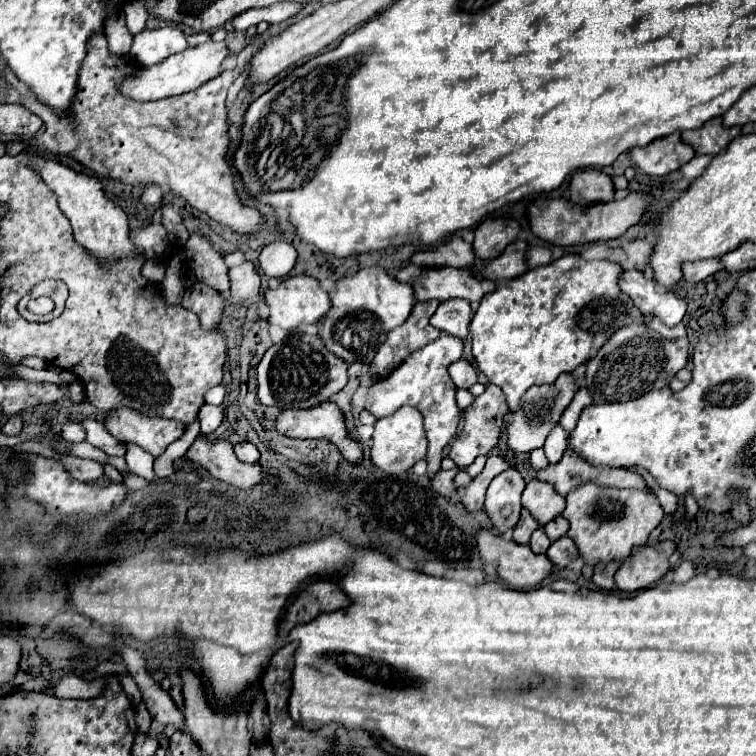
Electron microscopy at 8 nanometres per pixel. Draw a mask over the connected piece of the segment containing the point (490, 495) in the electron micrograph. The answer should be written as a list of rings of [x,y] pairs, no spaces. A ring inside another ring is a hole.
[[[509,468],[507,472],[501,472],[495,480],[491,480],[485,496],[485,512],[489,514],[497,534],[503,534],[505,530],[515,528],[521,512],[523,488],[525,488],[525,480],[515,468]],[[505,504],[513,506],[513,514],[507,520],[501,518],[501,508]]]

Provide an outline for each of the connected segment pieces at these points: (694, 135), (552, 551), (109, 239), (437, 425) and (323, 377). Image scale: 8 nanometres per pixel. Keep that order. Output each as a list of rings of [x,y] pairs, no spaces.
[[[713,118],[709,120],[703,128],[699,130],[685,130],[681,134],[681,138],[687,144],[695,146],[697,154],[709,154],[709,156],[717,156],[721,154],[727,144],[741,134],[741,126],[733,126],[733,128],[725,128],[721,118]]]
[[[561,536],[559,540],[551,542],[547,556],[555,566],[567,566],[569,562],[579,558],[579,552],[577,552],[577,546],[573,544],[573,540],[569,536]]]
[[[35,152],[29,160],[29,166],[45,180],[45,184],[57,194],[59,208],[67,216],[67,220],[73,226],[75,240],[85,246],[91,254],[95,254],[101,262],[111,262],[115,258],[125,258],[129,254],[135,254],[137,248],[129,240],[129,226],[127,226],[127,214],[115,206],[101,188],[101,182],[89,174],[75,172],[73,168],[47,158],[39,152]]]
[[[443,334],[435,342],[411,352],[397,370],[393,370],[387,378],[377,380],[369,386],[367,390],[367,402],[365,408],[375,416],[383,418],[393,414],[401,406],[413,406],[423,414],[425,420],[425,430],[427,430],[427,440],[429,440],[429,452],[427,452],[427,476],[433,478],[441,470],[441,450],[451,442],[451,438],[457,432],[461,410],[455,404],[455,392],[457,388],[453,386],[447,366],[455,360],[459,360],[463,352],[463,342]]]
[[[295,332],[283,342],[271,346],[259,366],[257,366],[257,386],[259,400],[265,406],[275,406],[281,410],[289,408],[311,408],[315,404],[327,402],[347,384],[347,364],[333,356],[319,336]]]

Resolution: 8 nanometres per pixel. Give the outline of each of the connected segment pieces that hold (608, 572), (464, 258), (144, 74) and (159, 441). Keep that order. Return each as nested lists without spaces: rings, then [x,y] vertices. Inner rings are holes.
[[[597,564],[595,572],[593,572],[593,584],[599,590],[613,590],[615,582],[613,582],[613,574],[617,572],[619,564]]]
[[[451,238],[441,246],[419,250],[413,254],[411,262],[417,266],[453,266],[453,268],[467,268],[475,262],[473,246],[461,238]]]
[[[205,42],[193,48],[187,48],[185,52],[177,56],[169,56],[169,60],[163,60],[161,64],[155,64],[153,68],[141,68],[137,76],[131,76],[121,84],[121,92],[131,96],[133,100],[161,100],[169,96],[177,96],[183,92],[191,92],[199,88],[201,84],[217,78],[223,72],[223,60],[229,56],[225,42]]]
[[[131,408],[111,412],[105,420],[105,426],[119,442],[135,442],[155,458],[165,452],[169,442],[181,438],[185,432],[177,422],[137,416],[137,412],[133,412]]]

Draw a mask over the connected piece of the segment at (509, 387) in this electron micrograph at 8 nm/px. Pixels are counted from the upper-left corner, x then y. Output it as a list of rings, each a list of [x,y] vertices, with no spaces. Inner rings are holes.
[[[567,254],[547,266],[527,270],[525,274],[501,284],[495,292],[485,296],[473,314],[469,324],[473,336],[473,356],[479,370],[487,380],[503,390],[509,408],[519,406],[519,398],[533,384],[551,384],[561,372],[571,372],[579,364],[587,362],[591,354],[617,330],[623,326],[627,312],[625,304],[619,300],[617,276],[621,266],[609,260],[583,260],[577,254]]]

